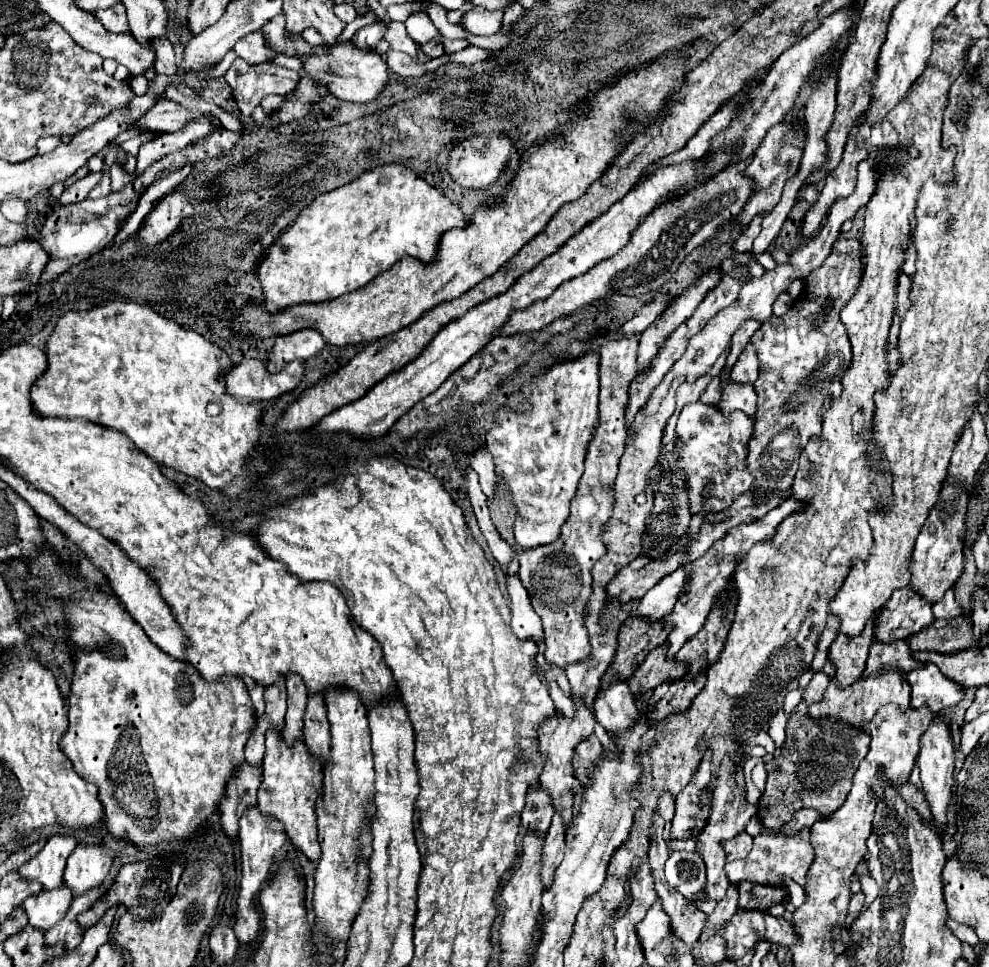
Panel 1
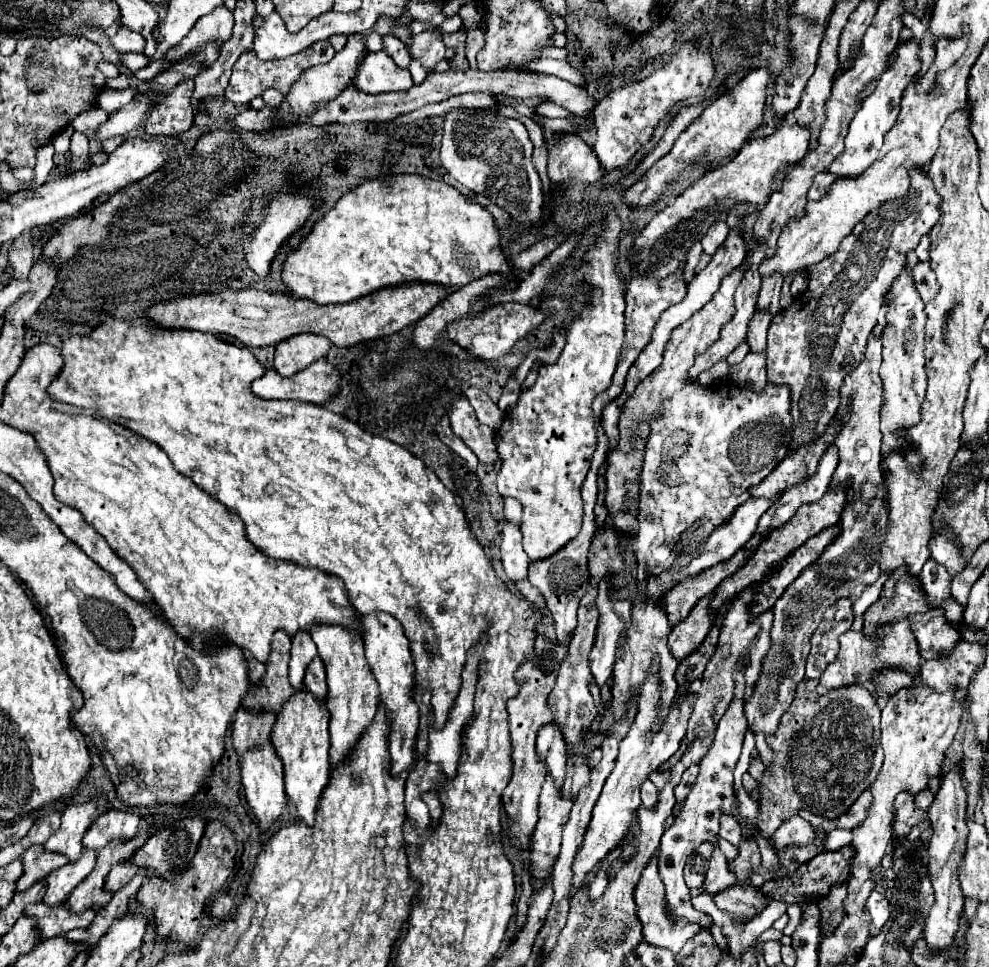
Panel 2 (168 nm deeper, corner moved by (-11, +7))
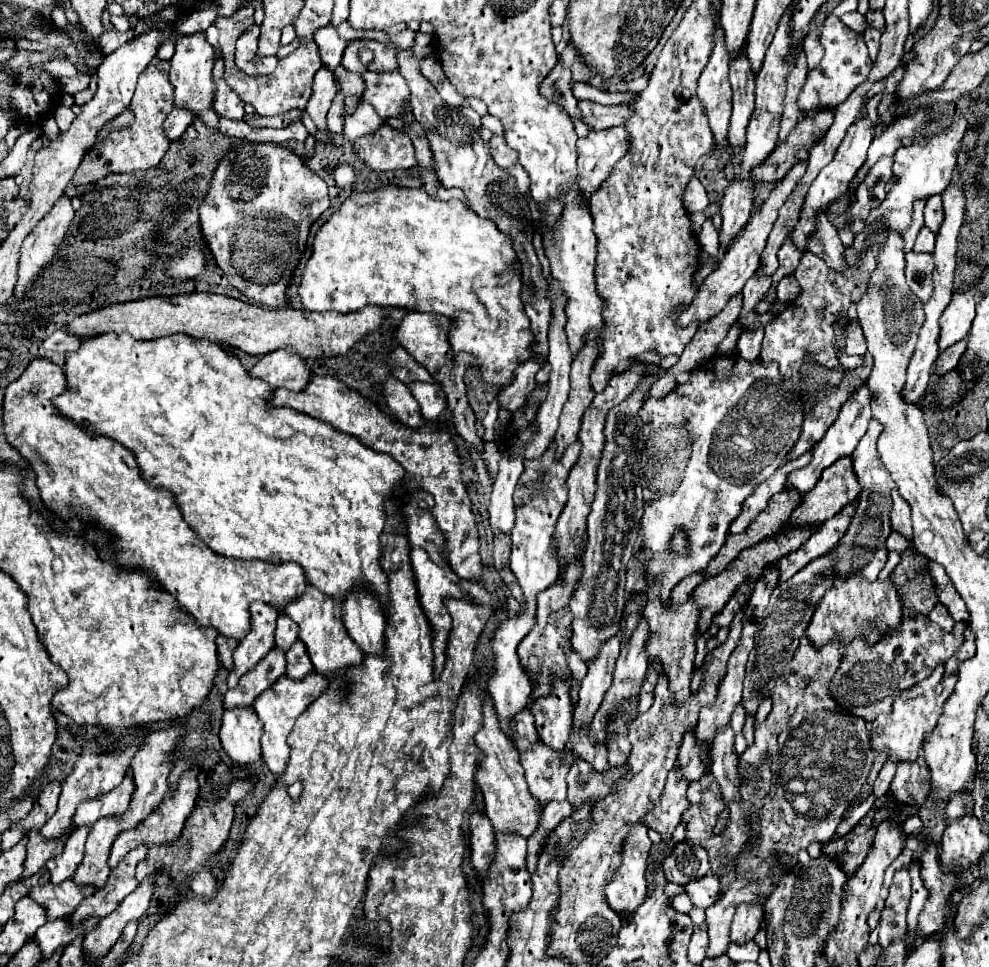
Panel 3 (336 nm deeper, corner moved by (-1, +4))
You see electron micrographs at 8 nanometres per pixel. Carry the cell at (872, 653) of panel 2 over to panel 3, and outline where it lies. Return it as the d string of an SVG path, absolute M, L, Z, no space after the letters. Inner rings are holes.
M852 570L846 574L836 572L832 590L828 590L828 594L824 594L824 598L820 600L820 606L816 606L816 614L808 624L806 636L812 640L816 648L820 648L834 636L838 636L844 644L848 644L856 636L864 634L864 642L868 646L874 646L880 640L880 636L888 634L890 628L896 628L900 620L902 620L902 602L898 590L892 586L888 578L870 582L862 576L862 570Z

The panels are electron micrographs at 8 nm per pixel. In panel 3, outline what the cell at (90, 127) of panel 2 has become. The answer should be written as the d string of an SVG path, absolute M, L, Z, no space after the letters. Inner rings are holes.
M58 106L58 108L56 108L56 112L54 112L54 118L56 118L58 128L64 132L64 130L68 130L68 128L70 128L70 124L72 124L72 120L74 120L74 112L72 112L70 108Z

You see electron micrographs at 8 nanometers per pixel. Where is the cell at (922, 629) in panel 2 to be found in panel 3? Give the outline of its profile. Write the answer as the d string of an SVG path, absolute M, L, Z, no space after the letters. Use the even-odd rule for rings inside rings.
M938 602L938 604L934 606L934 610L930 612L930 618L932 618L934 622L938 622L938 624L940 624L940 628L942 628L942 630L946 630L946 632L950 632L950 630L952 630L952 626L954 626L952 616L948 614L948 608L946 608L942 602Z

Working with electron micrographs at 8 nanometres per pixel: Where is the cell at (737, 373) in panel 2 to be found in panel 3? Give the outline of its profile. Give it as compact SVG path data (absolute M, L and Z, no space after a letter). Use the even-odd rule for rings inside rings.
M752 326L752 330L748 330L748 334L744 334L744 332L740 334L738 350L744 360L748 360L748 362L756 360L756 356L760 354L762 336L764 336L764 326Z

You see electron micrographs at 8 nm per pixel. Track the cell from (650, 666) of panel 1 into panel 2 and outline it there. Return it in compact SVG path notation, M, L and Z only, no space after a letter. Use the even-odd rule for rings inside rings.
M704 597L696 603L696 607L690 611L690 615L678 623L678 627L672 629L670 639L668 639L668 649L670 653L680 661L686 659L686 655L694 653L706 635L710 633L714 621L714 613L710 609L710 597Z

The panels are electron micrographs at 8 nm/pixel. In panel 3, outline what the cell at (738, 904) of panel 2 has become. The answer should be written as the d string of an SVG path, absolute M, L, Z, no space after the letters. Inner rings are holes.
M712 872L686 884L686 894L690 896L692 904L700 906L700 908L710 908L712 900L718 896L718 892L720 892L720 880Z

